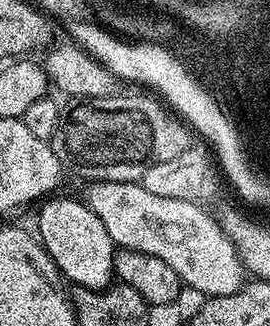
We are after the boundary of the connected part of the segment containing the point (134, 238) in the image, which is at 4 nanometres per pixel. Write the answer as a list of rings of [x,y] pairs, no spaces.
[[[140,182],[135,183],[89,183],[86,186],[83,202],[85,206],[103,221],[103,227],[107,229],[109,236],[118,248],[127,251],[147,253],[151,257],[159,257],[159,261],[167,261],[171,269],[181,278],[186,288],[194,287],[202,291],[202,296],[230,295],[240,291],[247,283],[247,272],[237,250],[229,236],[222,230],[220,222],[213,219],[204,211],[200,202],[188,203],[187,201],[175,201],[175,197],[159,197],[156,193],[147,193],[147,189]]]

